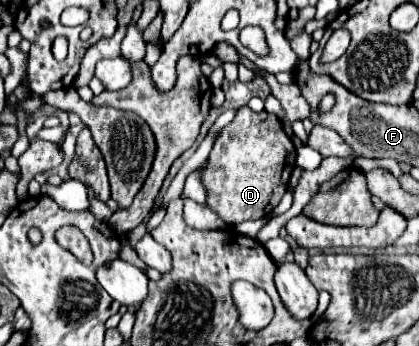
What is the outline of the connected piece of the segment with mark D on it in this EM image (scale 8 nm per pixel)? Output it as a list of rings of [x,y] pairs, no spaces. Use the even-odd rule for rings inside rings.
[[[240,106],[236,110],[234,120],[222,128],[218,140],[208,158],[208,166],[204,172],[204,184],[208,188],[208,206],[228,224],[240,224],[246,220],[258,220],[266,216],[272,208],[276,208],[288,188],[290,174],[294,170],[294,142],[284,132],[280,118],[272,112],[254,112],[248,106]]]

